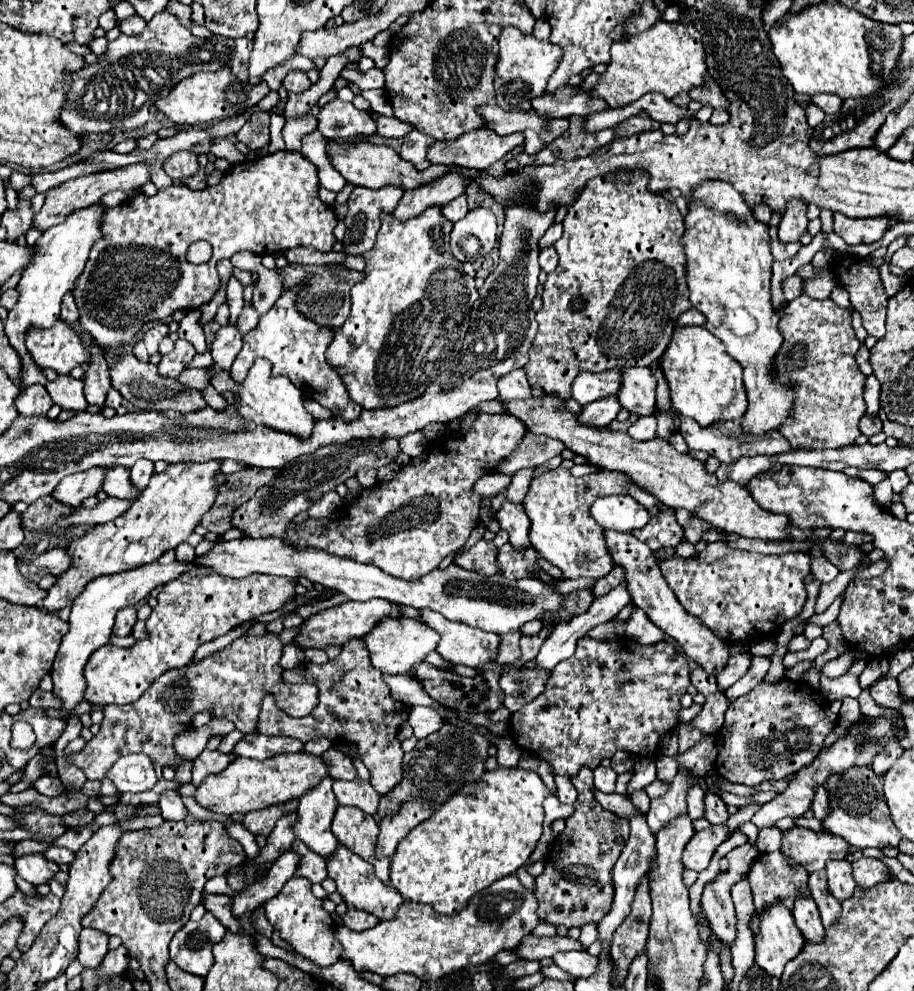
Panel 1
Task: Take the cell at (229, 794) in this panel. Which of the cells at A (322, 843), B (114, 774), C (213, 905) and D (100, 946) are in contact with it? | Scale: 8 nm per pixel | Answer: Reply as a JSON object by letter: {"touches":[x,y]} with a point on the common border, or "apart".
{"A":{"touches":[313,787]},"B":"apart","C":"apart","D":"apart"}

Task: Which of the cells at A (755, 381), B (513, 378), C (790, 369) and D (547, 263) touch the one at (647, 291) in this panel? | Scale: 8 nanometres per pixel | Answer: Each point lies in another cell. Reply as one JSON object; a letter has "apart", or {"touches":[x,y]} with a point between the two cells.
{"A":{"touches":[686,263]},"B":{"touches":[526,378]},"C":"apart","D":{"touches":[558,259]}}

